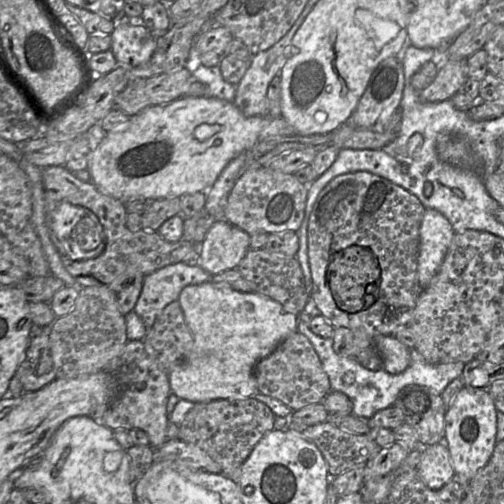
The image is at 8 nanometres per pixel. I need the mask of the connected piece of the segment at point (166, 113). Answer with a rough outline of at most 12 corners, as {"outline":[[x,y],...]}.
{"outline":[[182,96],[130,116],[90,152],[123,203],[209,188],[282,117]]}

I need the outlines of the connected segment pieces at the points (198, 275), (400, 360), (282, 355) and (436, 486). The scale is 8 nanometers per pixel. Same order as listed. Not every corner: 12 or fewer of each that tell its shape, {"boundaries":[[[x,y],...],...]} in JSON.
{"boundaries":[[[183,262],[144,277],[134,311],[150,329],[183,288],[211,280]],[[392,335],[373,337],[386,372],[410,365],[411,349]],[[298,330],[255,366],[258,391],[293,411],[329,377]],[[429,445],[418,467],[423,483],[439,490],[455,470],[449,449]]]}

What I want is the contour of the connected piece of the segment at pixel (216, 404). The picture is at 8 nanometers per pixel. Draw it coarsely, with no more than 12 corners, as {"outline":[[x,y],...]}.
{"outline":[[253,397],[195,403],[179,439],[204,450],[238,483],[274,429]]}

